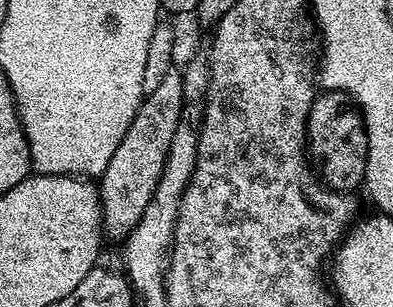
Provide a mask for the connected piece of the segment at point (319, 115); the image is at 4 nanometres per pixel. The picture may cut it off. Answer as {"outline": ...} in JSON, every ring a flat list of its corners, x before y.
{"outline":[[322,90,308,112,306,125,308,154,315,163,322,162,320,178,332,190,354,192,363,185,366,176,366,127,353,101,341,90]]}

